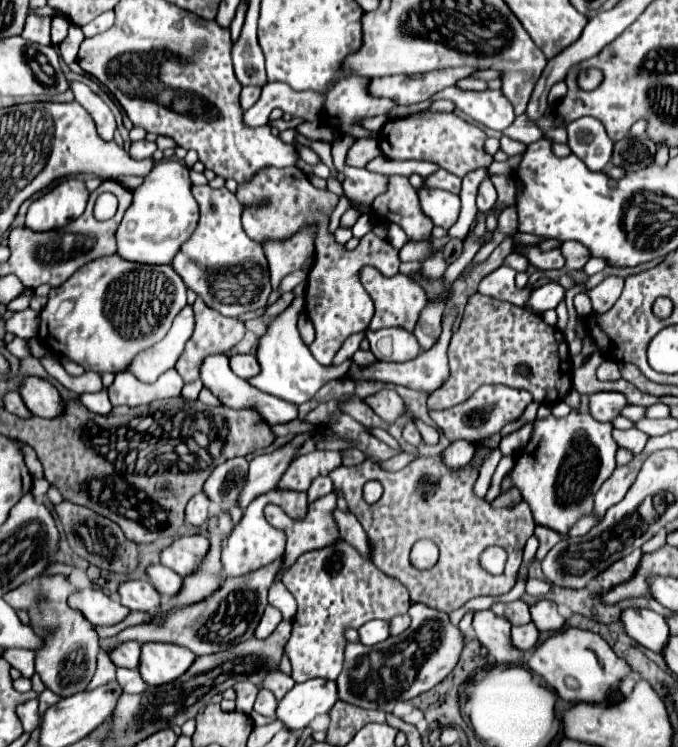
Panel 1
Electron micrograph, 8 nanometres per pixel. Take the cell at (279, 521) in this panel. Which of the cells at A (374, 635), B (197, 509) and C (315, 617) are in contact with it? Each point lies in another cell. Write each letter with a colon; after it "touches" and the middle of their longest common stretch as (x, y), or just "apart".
A: apart
B: apart
C: touches (304, 553)

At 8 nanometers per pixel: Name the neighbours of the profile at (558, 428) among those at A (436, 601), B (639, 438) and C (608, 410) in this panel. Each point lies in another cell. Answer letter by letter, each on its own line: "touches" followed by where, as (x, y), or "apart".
A: touches (529, 509)
B: touches (614, 439)
C: touches (593, 415)

